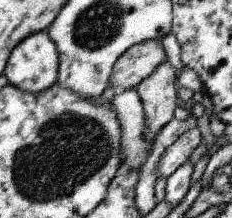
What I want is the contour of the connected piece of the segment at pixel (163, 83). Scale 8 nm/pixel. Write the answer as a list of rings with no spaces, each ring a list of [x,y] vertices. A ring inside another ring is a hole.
[[[164,60],[148,78],[135,88],[140,96],[144,118],[146,118],[146,138],[154,143],[158,132],[174,118],[174,110],[180,102],[176,79],[179,71]]]

